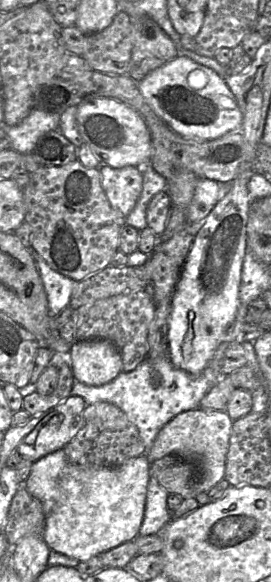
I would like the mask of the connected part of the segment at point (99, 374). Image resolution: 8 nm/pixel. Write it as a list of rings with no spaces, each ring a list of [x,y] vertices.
[[[77,339],[71,344],[67,362],[75,380],[90,386],[109,383],[123,371],[120,351],[104,339]]]

